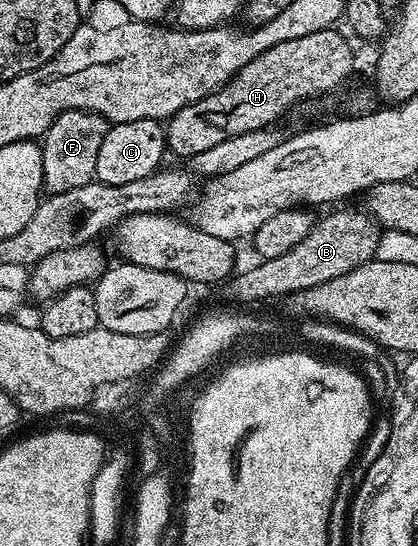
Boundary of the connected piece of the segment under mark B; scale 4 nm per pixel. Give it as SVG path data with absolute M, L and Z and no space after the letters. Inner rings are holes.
M338 207L335 213L330 213L327 217L318 217L315 220L314 227L312 231L308 233L300 241L300 243L296 243L296 247L292 247L292 251L288 251L284 255L276 255L276 259L268 259L267 261L259 260L257 262L258 265L254 265L251 269L246 269L241 273L241 271L235 272L233 276L229 279L221 282L220 290L222 289L222 297L226 301L266 301L269 297L282 297L282 299L289 298L292 293L299 293L300 291L304 291L308 287L316 287L320 283L328 283L328 279L336 279L336 275L346 275L348 271L352 271L356 267L360 267L364 263L368 263L369 261L375 260L376 254L378 252L378 239L380 236L380 226L377 221L374 220L373 216L369 212L363 211L361 208L358 209L342 209L346 207Z

